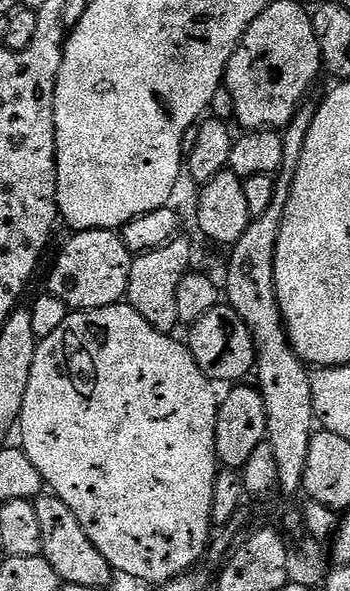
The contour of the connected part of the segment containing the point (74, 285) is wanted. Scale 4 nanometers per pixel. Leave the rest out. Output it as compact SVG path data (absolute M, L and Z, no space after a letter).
M81 230L59 250L46 289L66 304L68 311L92 310L122 303L127 297L132 252L114 230Z

